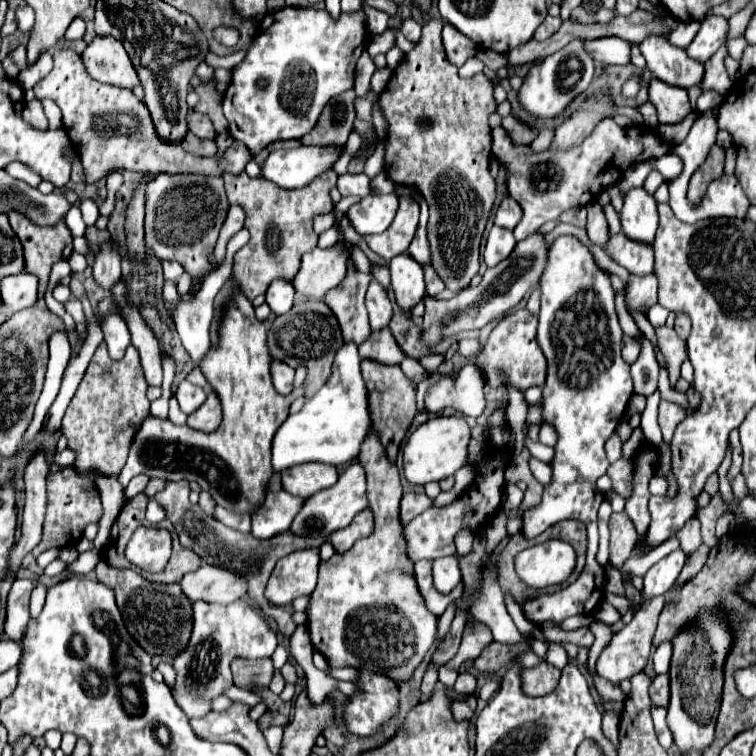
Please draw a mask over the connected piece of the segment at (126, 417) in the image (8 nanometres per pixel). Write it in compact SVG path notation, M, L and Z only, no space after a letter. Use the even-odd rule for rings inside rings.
M101 342L95 350L95 356L81 380L77 394L73 396L65 416L61 434L67 438L69 450L75 452L73 468L77 474L89 478L95 486L97 476L119 476L123 464L127 462L127 452L139 424L149 416L147 400L147 382L143 376L139 353L129 346L125 358L111 360L107 344Z

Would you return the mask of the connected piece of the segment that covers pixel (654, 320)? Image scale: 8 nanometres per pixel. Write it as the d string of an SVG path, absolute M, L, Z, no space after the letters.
M655 304L655 306L651 306L647 318L649 318L649 322L651 322L653 326L663 326L665 320L667 320L667 316L669 316L669 310L663 308L661 304Z

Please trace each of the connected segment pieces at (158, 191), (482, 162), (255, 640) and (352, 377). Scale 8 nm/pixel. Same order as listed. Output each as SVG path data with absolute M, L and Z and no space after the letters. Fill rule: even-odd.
M157 174L147 186L145 246L159 260L177 260L193 280L211 272L207 256L215 248L217 234L227 216L227 196L221 178L197 174Z
M429 20L423 24L423 36L419 40L419 44L409 52L405 54L405 58L401 60L401 64L395 68L387 88L381 92L381 110L383 110L383 118L387 122L387 146L385 146L385 172L387 176L393 180L393 184L397 186L411 186L411 188L417 188L423 198L427 200L429 204L429 224L427 224L427 238L429 238L429 248L431 248L431 266L435 268L437 276L445 282L445 286L451 290L451 292L459 292L463 288L467 288L471 284L471 278L479 272L479 242L481 242L481 236L483 236L483 230L485 230L485 224L487 224L487 218L489 218L489 212L491 212L491 206L495 202L495 180L493 176L489 174L489 154L491 154L491 126L489 126L489 116L493 110L497 110L497 102L493 98L493 90L495 90L495 84L493 80L489 80L485 74L477 74L469 80L463 80L459 78L457 74L457 66L453 66L449 60L447 60L447 54L445 54L445 48L441 44L441 28L443 28L443 20ZM423 120L429 120L429 126L427 128L421 128L421 122Z
M237 600L227 606L195 602L193 612L195 624L191 642L173 662L177 672L173 696L189 718L205 716L209 712L211 698L221 696L221 692L233 684L229 668L233 658L269 658L269 648L277 648L277 632L267 624L265 616L245 600Z
M347 342L335 354L335 364L325 386L305 402L297 414L279 426L273 438L273 470L281 472L305 462L323 462L331 466L341 466L357 458L359 446L369 430L369 408L367 408L367 388L359 370L361 358L355 342Z

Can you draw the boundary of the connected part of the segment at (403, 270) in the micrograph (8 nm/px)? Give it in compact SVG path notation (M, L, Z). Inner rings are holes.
M399 254L389 262L391 288L395 292L395 302L403 312L411 312L425 296L423 268L409 254Z

